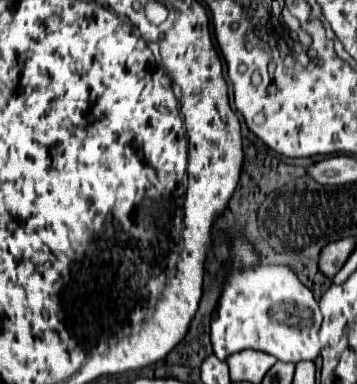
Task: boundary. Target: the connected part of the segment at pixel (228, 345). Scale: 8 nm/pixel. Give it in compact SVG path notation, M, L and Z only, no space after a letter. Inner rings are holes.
M243 238L231 242L231 269L227 275L225 291L217 303L211 321L211 343L215 355L225 361L231 353L243 349L259 349L275 355L279 361L313 361L319 355L321 343L317 331L321 327L321 311L313 293L297 279L285 265L261 265L257 253ZM279 303L303 303L303 309L271 309Z

